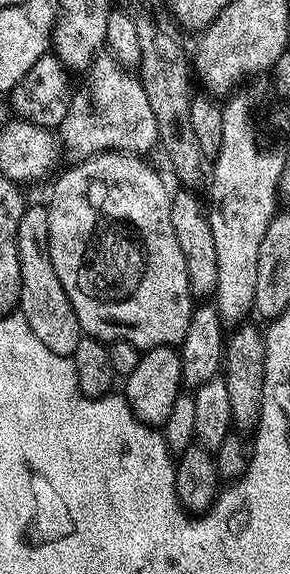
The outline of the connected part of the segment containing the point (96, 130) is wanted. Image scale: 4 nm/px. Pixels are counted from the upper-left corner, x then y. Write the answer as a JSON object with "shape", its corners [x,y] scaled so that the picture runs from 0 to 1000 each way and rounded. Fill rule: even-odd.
{"shape":[[[345,89],[314,105],[314,118],[297,122],[286,150],[262,153],[245,166],[238,193],[197,226],[200,244],[245,267],[276,267],[297,277],[334,267],[459,267],[507,270],[538,258],[548,230],[541,207],[528,207],[528,186],[514,186],[514,166],[500,166],[493,145],[462,125],[414,113],[379,91]]]}

